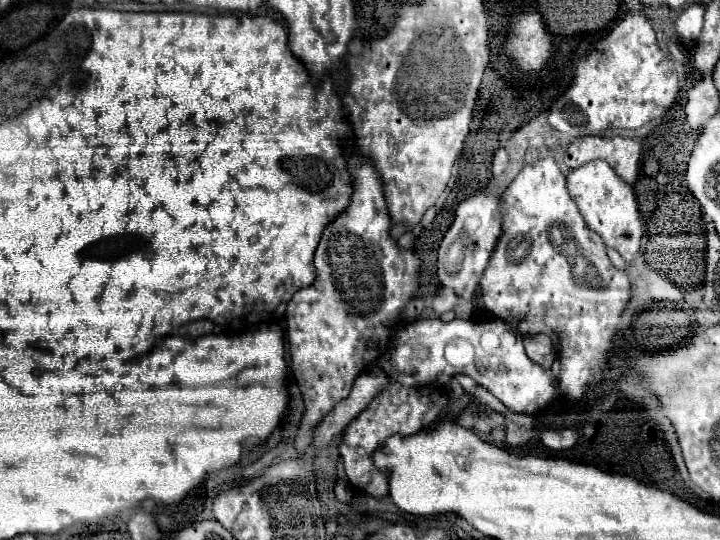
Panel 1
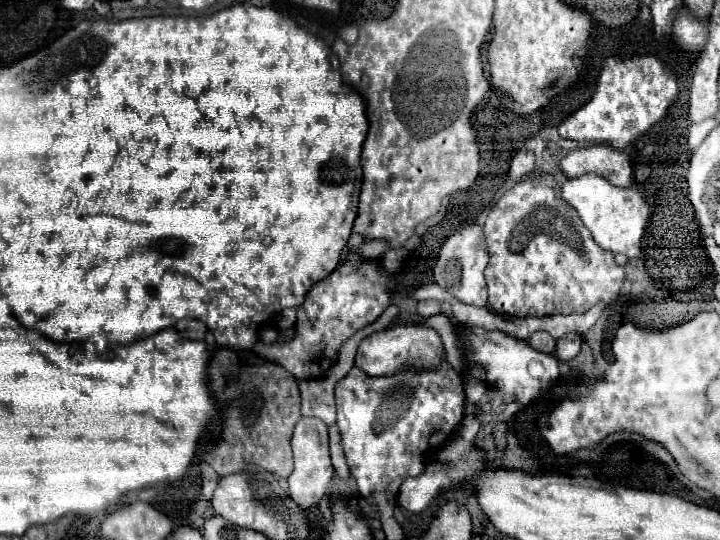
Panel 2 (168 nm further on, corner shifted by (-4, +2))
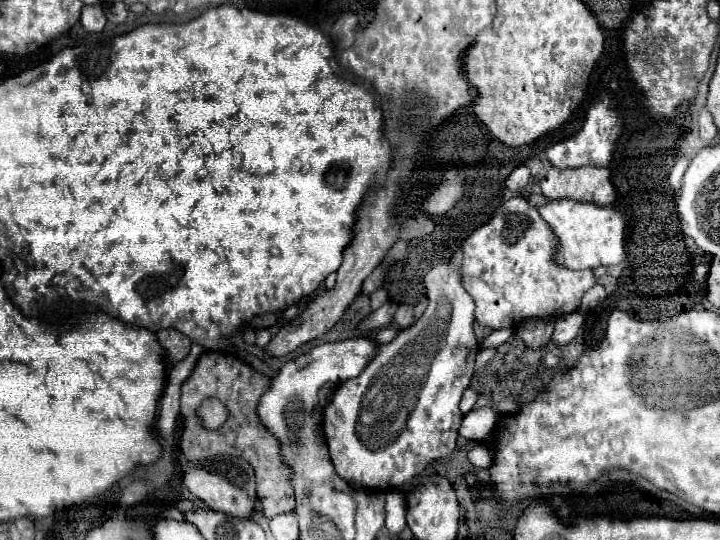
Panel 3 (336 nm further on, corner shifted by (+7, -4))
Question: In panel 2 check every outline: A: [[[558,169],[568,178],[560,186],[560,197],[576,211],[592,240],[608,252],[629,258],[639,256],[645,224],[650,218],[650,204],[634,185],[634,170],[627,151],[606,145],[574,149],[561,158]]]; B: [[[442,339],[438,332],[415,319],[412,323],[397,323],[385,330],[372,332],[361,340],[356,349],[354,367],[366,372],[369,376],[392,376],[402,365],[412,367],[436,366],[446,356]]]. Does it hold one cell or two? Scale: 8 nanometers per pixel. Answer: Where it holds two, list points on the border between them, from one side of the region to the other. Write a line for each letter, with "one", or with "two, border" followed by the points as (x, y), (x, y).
A: two, border (568, 179), (591, 172), (601, 175), (617, 187), (623, 188), (633, 185)
B: one

